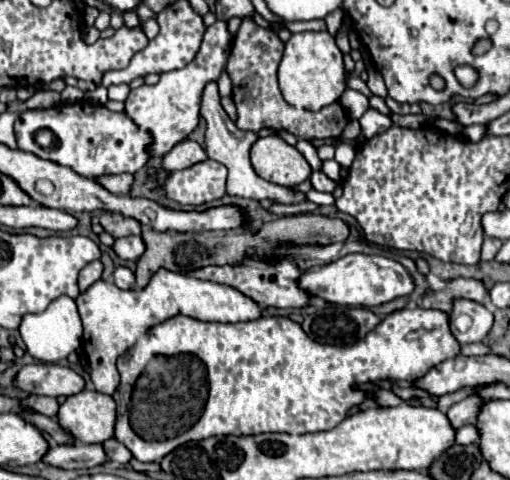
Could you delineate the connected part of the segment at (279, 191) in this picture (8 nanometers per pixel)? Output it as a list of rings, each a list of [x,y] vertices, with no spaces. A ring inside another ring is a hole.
[[[209,82],[203,90],[201,116],[207,122],[207,132],[205,132],[205,152],[207,152],[207,156],[221,162],[221,164],[225,164],[227,170],[229,170],[227,194],[241,196],[241,198],[251,198],[251,200],[273,200],[277,204],[299,204],[299,202],[307,200],[305,194],[299,192],[299,190],[285,188],[285,186],[267,182],[261,176],[257,176],[257,172],[253,170],[251,160],[249,160],[249,150],[251,150],[253,142],[257,140],[257,134],[239,130],[235,126],[235,122],[231,122],[231,118],[227,116],[227,112],[221,106],[221,94],[219,94],[219,88],[217,88],[217,82]]]

